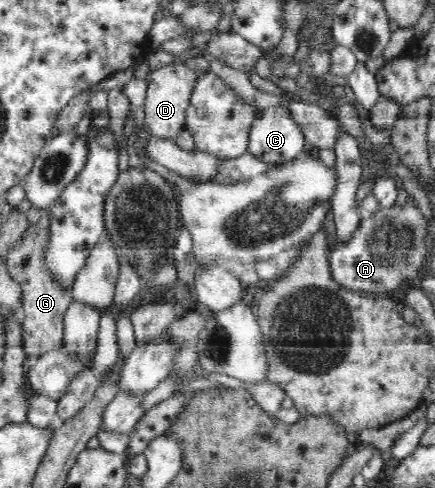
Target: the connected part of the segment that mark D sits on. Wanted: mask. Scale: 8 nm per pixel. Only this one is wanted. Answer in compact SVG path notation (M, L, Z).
M180 61L172 64L149 72L146 78L148 91L144 101L145 124L153 135L167 140L173 140L184 129L190 95L194 93L195 83L198 82L197 73L185 63Z

